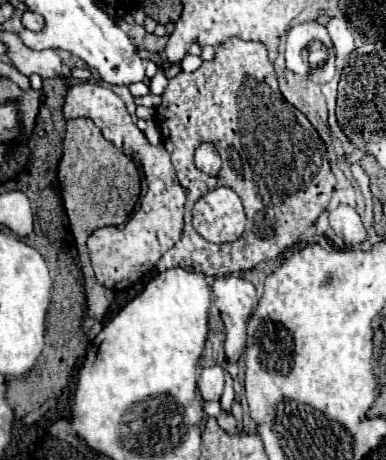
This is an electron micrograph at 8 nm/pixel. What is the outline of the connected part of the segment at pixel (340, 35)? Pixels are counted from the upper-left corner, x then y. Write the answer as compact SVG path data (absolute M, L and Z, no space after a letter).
M331 17L329 23L327 23L327 31L329 31L331 39L333 39L337 57L345 57L345 55L349 55L349 53L355 51L353 33L351 33L351 29L349 29L349 25L345 21L339 21L339 19Z

